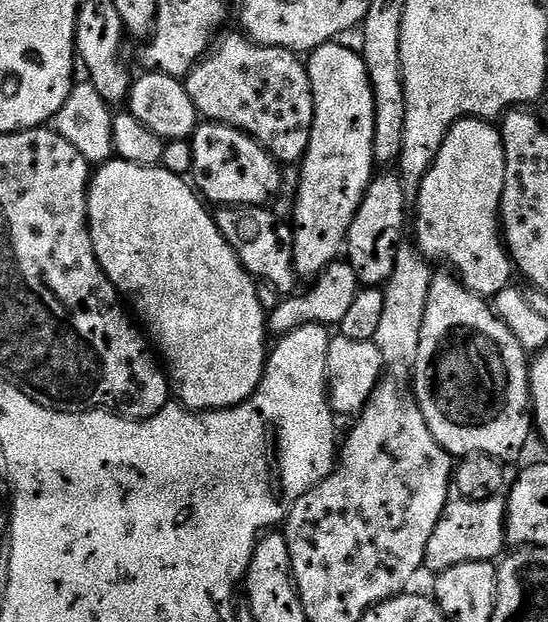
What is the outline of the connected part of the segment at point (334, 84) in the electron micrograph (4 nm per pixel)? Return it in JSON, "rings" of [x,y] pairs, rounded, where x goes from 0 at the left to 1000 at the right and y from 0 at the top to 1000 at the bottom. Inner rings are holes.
{"rings":[[[617,64],[569,79],[557,103],[564,114],[564,133],[571,140],[571,211],[564,217],[560,248],[553,251],[546,275],[546,302],[538,310],[535,344],[535,423],[547,447],[573,449],[620,418],[633,392],[633,373],[659,333],[662,317],[681,289],[688,260],[681,249],[681,140],[673,133],[673,114],[653,77],[619,72]]]}

